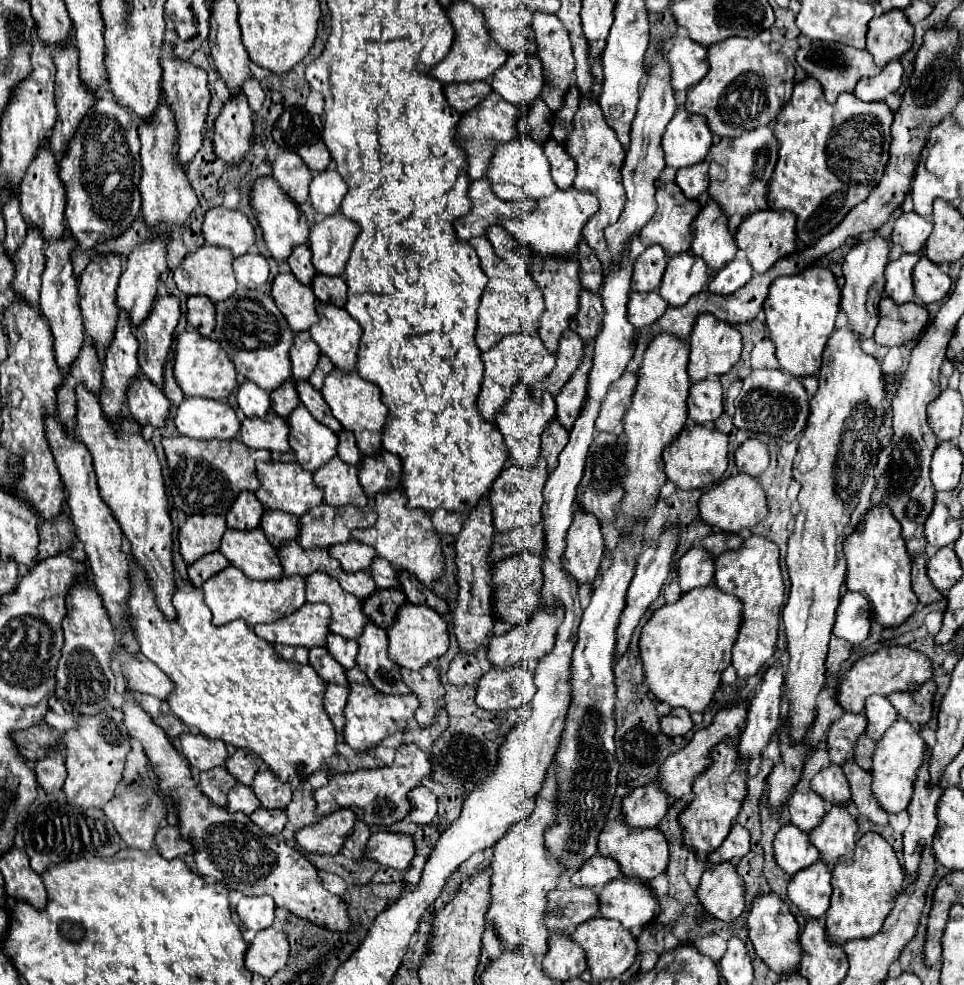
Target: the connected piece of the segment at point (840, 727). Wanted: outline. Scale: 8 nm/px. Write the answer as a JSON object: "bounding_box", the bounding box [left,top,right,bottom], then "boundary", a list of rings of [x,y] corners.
{"bounding_box":[827,711,867,763],"boundary":[[[845,711],[837,721],[831,723],[827,733],[827,749],[831,763],[845,763],[853,759],[853,745],[859,735],[865,733],[867,719],[863,713],[849,713]]]}

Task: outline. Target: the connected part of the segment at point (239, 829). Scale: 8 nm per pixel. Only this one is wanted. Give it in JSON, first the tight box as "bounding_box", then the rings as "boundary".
{"bounding_box":[123,695,351,931],"boundary":[[[125,695],[123,703],[125,723],[131,737],[137,737],[149,761],[155,767],[157,777],[161,779],[161,791],[169,793],[179,807],[179,829],[185,839],[193,843],[195,863],[201,875],[215,879],[223,887],[231,887],[249,897],[271,895],[277,907],[285,907],[291,913],[305,917],[317,925],[325,925],[331,931],[347,931],[351,921],[347,915],[347,905],[339,895],[333,895],[323,889],[317,867],[301,855],[297,849],[287,845],[285,841],[265,833],[259,829],[247,815],[229,813],[225,807],[211,803],[197,787],[187,761],[179,755],[175,745],[163,733],[161,727],[153,723],[153,719],[139,709],[129,695]]]}

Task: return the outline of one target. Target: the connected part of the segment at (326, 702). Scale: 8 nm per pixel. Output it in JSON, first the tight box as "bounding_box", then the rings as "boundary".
{"bounding_box":[323,685,347,733],"boundary":[[[327,685],[325,695],[323,695],[323,707],[329,715],[329,719],[335,725],[335,731],[341,733],[345,727],[345,717],[343,717],[343,707],[347,703],[347,687],[345,685]]]}

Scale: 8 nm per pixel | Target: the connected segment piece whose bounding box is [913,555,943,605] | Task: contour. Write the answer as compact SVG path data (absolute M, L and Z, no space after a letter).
M925 555L913 557L913 591L919 597L919 601L927 605L927 603L939 601L943 595L929 581L925 567L927 567L927 557Z

